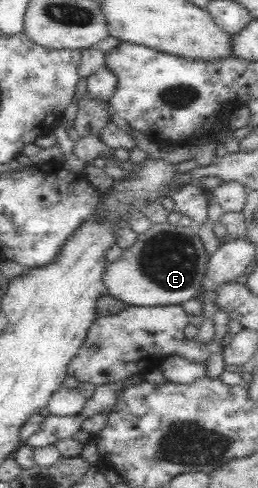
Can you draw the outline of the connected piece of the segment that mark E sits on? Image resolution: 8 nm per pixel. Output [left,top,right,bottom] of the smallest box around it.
[102,221,210,307]

